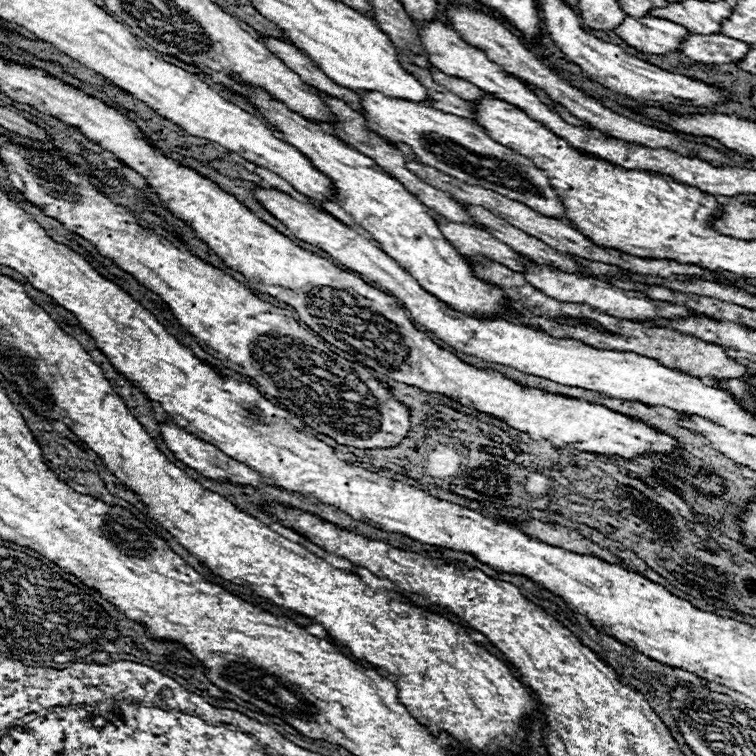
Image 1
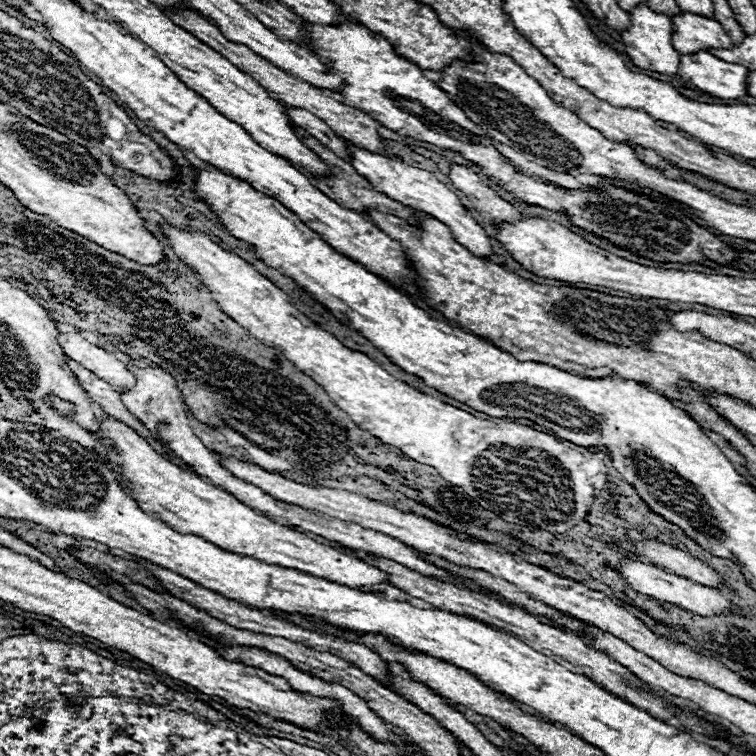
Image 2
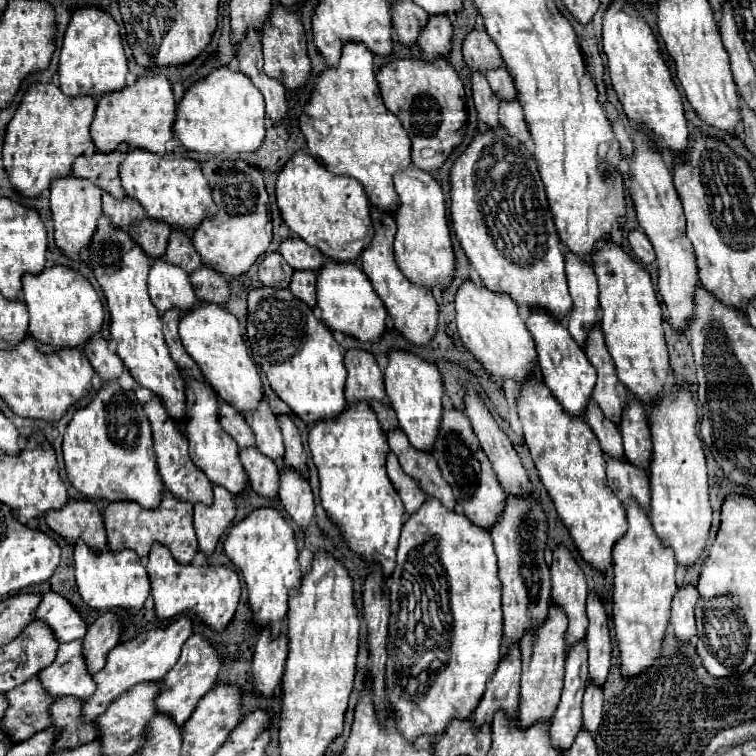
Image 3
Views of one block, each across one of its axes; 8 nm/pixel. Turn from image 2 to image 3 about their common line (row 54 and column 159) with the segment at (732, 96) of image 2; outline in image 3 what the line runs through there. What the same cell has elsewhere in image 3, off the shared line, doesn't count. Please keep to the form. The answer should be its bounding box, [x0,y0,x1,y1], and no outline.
[154,634,222,726]

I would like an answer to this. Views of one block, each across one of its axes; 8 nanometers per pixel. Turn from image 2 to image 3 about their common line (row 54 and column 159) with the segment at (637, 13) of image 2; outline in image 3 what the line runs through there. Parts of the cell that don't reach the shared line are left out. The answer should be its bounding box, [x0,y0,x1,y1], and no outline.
[82,618,192,722]

